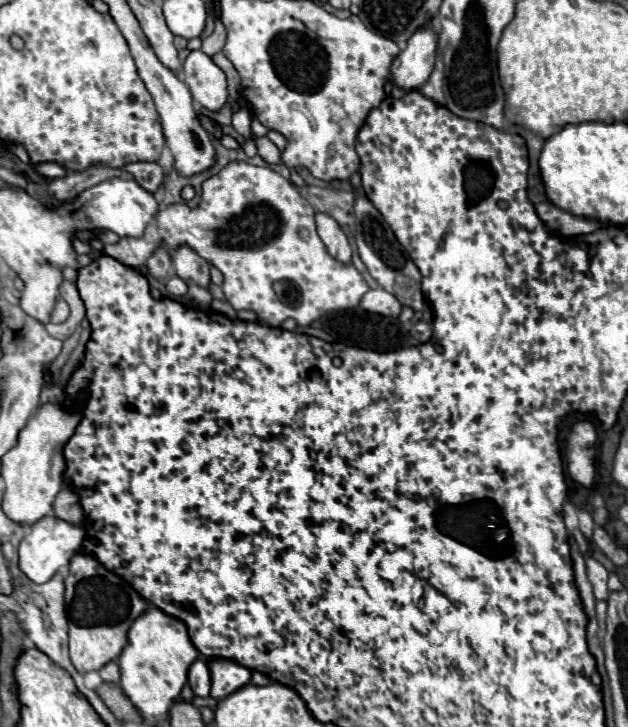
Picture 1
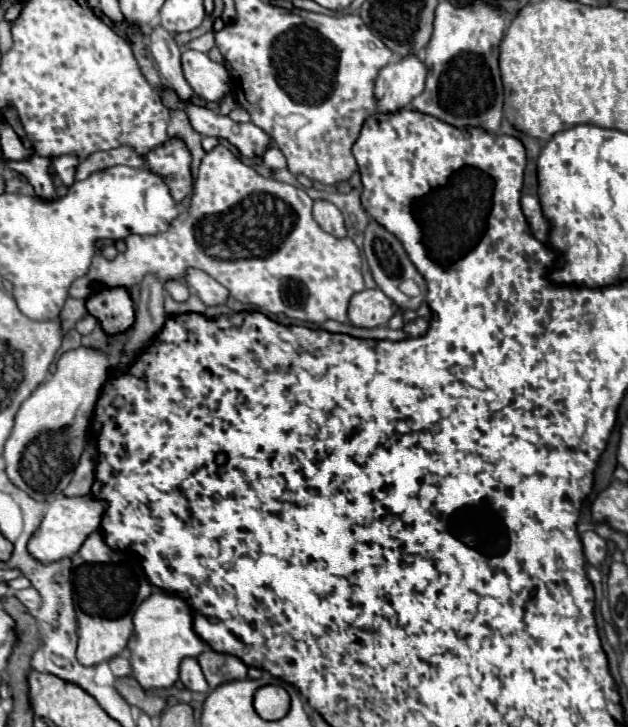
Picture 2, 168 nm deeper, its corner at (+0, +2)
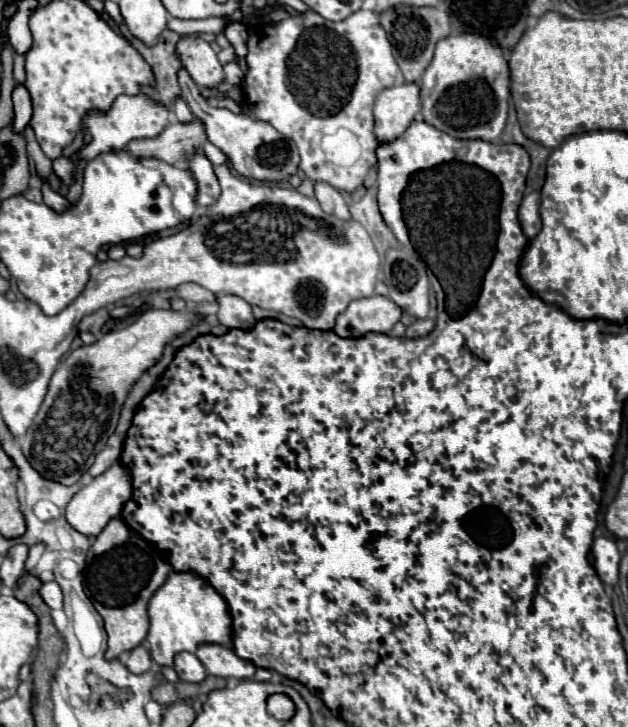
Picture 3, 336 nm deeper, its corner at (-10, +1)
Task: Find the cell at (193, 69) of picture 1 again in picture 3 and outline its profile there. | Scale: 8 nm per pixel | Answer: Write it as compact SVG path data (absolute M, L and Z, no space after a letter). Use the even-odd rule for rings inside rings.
M182 36L176 44L182 68L200 88L216 88L222 84L222 64L212 46L200 36Z

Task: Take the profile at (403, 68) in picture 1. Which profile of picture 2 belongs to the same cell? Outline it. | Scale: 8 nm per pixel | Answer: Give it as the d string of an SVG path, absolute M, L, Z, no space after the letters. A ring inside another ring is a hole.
M406 55L398 63L380 69L376 79L378 111L390 113L410 105L410 101L424 91L426 65L418 55Z

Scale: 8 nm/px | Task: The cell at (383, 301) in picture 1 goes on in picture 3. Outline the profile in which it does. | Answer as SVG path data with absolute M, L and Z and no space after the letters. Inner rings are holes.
M372 296L350 302L344 314L336 318L334 332L342 338L362 338L368 332L388 334L392 326L400 320L402 310L384 296Z

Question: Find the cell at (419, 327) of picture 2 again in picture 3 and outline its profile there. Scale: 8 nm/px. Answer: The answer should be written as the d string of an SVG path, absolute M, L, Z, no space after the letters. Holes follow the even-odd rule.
M424 318L424 320L416 320L414 324L410 324L410 326L406 328L406 336L408 336L408 338L426 336L428 332L432 332L432 328L434 328L434 320L430 320L430 318Z

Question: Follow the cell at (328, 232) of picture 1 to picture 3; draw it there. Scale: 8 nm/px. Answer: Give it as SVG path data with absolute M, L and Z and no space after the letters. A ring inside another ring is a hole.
M316 182L314 184L314 196L316 196L316 200L320 202L320 206L322 206L322 210L326 214L334 214L336 218L350 220L348 204L346 204L344 196L336 188L332 188L326 182Z

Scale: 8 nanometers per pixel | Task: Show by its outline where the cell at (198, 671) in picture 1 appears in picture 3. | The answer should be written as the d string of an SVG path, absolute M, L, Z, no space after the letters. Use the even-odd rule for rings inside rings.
M178 652L174 656L174 670L184 682L202 682L202 678L206 678L202 662L190 652Z

